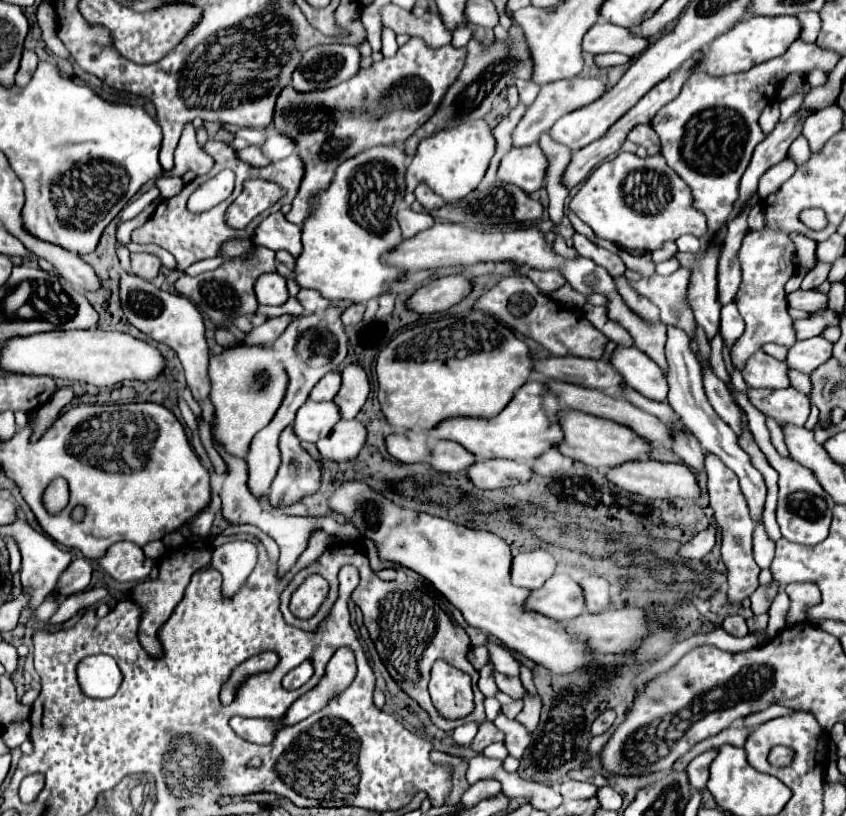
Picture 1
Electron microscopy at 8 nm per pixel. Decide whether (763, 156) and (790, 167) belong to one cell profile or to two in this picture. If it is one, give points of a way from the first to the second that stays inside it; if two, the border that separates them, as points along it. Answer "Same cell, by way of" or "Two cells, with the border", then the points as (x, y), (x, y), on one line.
Two cells, with the border (757, 193), (759, 179), (762, 177), (762, 174), (767, 172), (770, 166), (776, 165), (788, 156)

